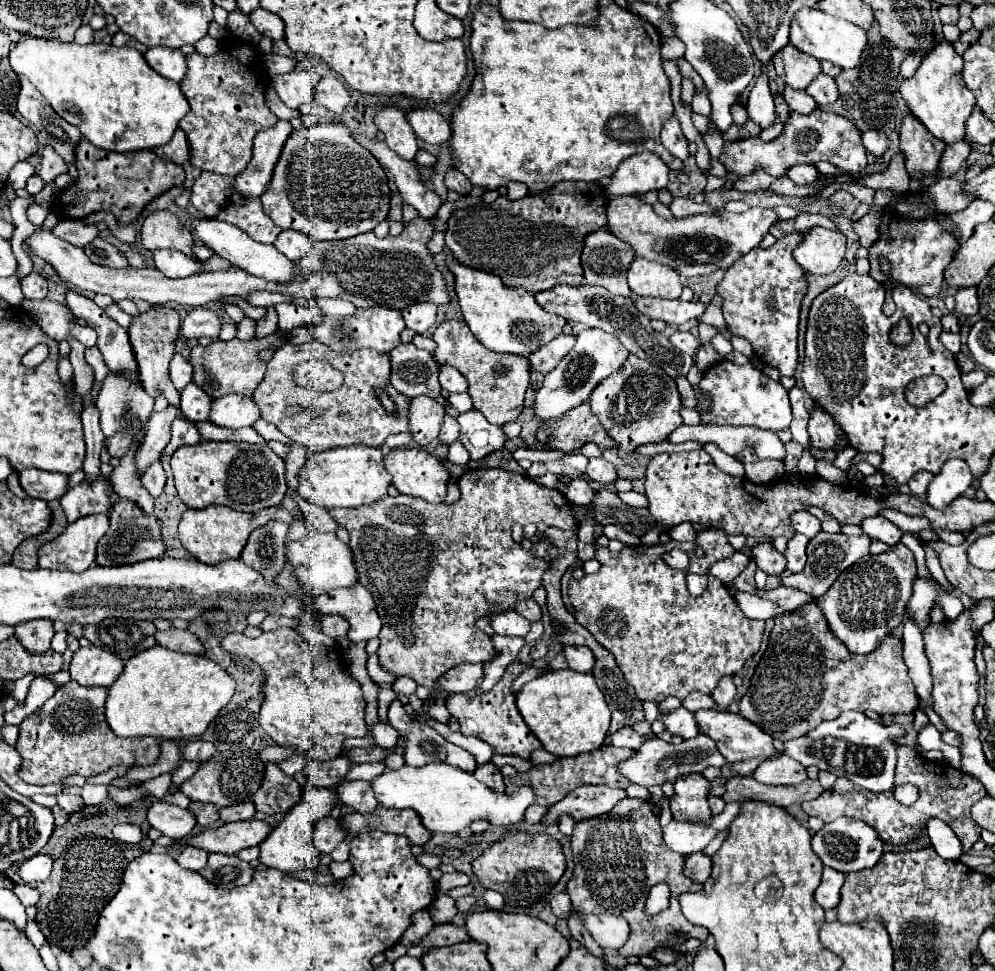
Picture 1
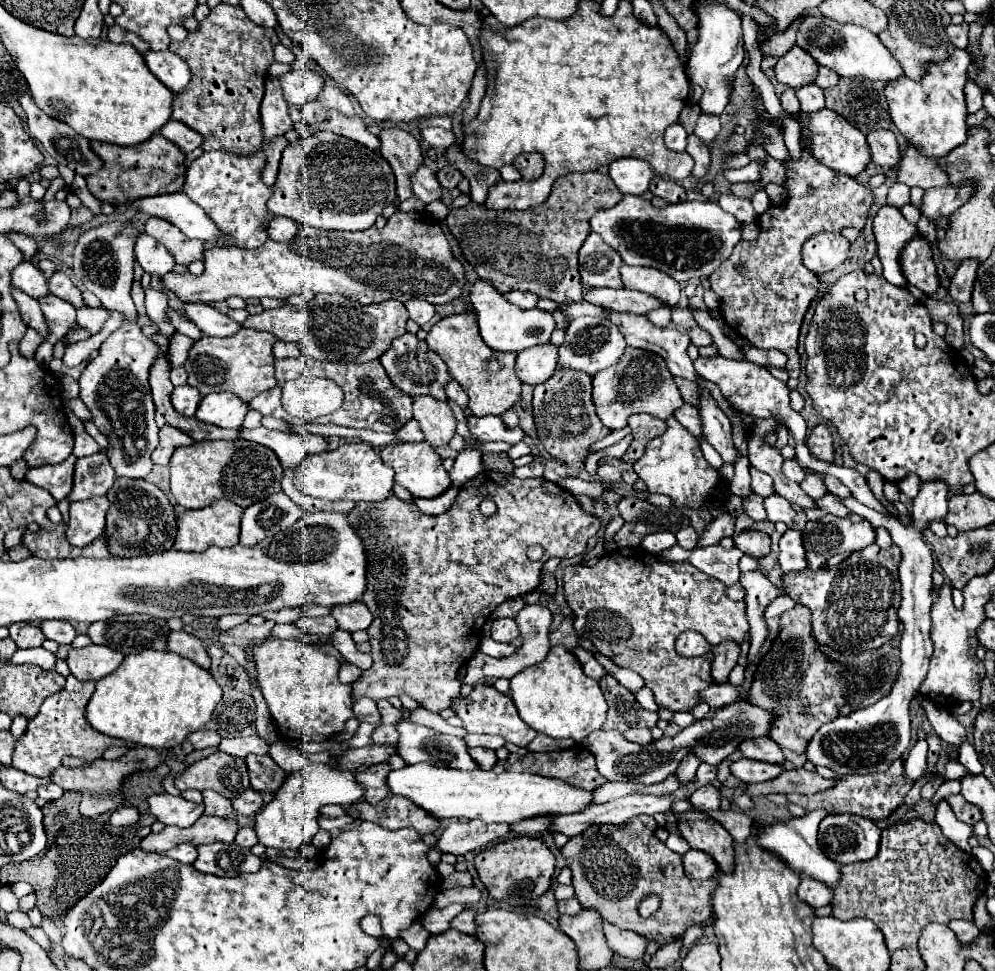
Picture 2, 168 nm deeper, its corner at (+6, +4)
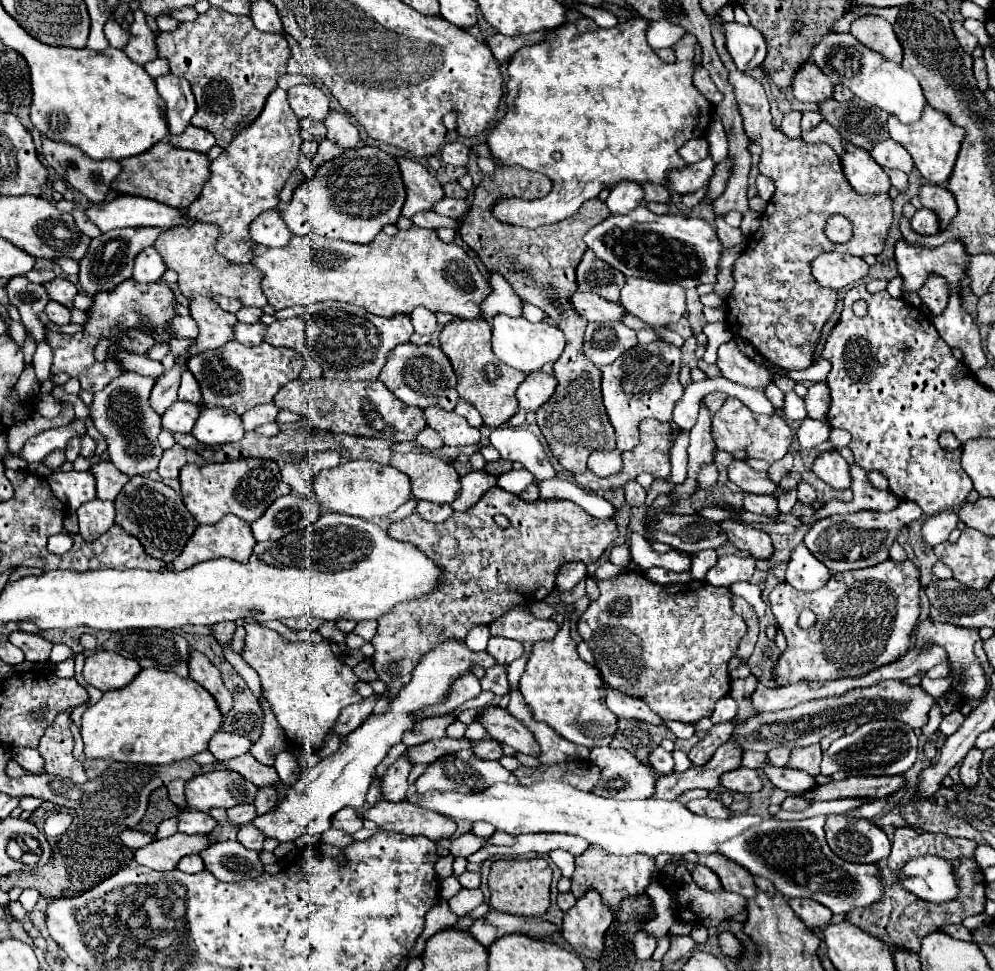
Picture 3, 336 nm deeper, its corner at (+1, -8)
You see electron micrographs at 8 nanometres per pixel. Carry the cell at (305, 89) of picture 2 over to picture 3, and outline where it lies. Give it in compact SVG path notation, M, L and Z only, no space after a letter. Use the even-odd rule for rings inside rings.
M300 84L292 86L288 90L288 102L290 108L300 116L300 118L314 118L314 120L324 120L328 114L328 96L316 88L314 84Z

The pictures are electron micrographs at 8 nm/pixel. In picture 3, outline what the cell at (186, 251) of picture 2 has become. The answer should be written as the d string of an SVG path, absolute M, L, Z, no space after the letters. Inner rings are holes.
M196 222L192 228L170 228L164 230L154 248L160 252L164 258L166 266L172 268L178 274L178 288L180 292L190 300L192 296L228 296L240 300L244 306L256 306L264 308L266 306L266 296L260 290L260 270L252 264L232 264L226 258L222 258L214 250L214 242L218 238L220 230L216 224L204 224Z

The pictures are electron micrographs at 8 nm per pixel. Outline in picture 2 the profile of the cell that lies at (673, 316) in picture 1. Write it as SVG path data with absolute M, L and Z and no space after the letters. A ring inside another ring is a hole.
M589 288L583 292L583 300L593 306L603 306L607 310L615 312L627 312L627 314L647 314L649 310L655 310L663 306L663 302L651 298L649 294L629 290L629 288Z

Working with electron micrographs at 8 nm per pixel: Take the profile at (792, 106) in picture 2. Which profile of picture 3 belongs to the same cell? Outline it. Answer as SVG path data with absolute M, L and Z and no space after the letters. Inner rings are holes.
M790 110L788 114L784 114L784 120L782 120L780 130L784 130L784 134L790 136L790 138L800 136L800 118L802 118L802 112Z

